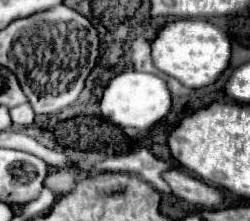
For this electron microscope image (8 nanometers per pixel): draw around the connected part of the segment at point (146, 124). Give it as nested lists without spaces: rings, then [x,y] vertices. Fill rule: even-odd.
[[[123,71],[117,77],[111,79],[109,87],[103,93],[101,99],[101,113],[105,119],[113,121],[119,127],[135,127],[135,129],[149,129],[155,123],[159,123],[163,117],[171,111],[171,91],[167,83],[153,75],[153,73],[141,73],[141,71]]]

